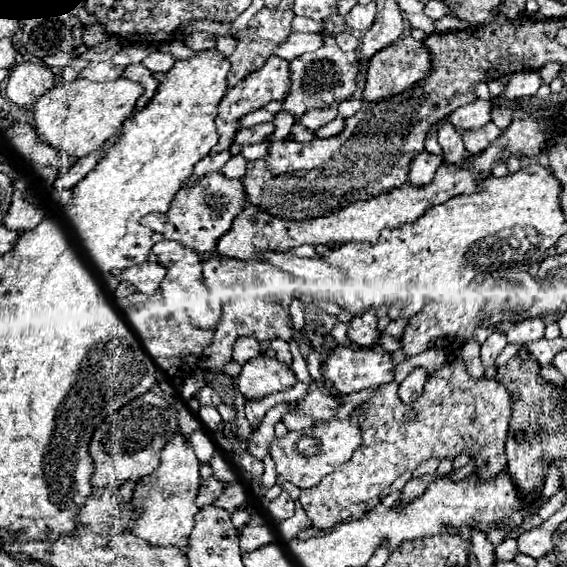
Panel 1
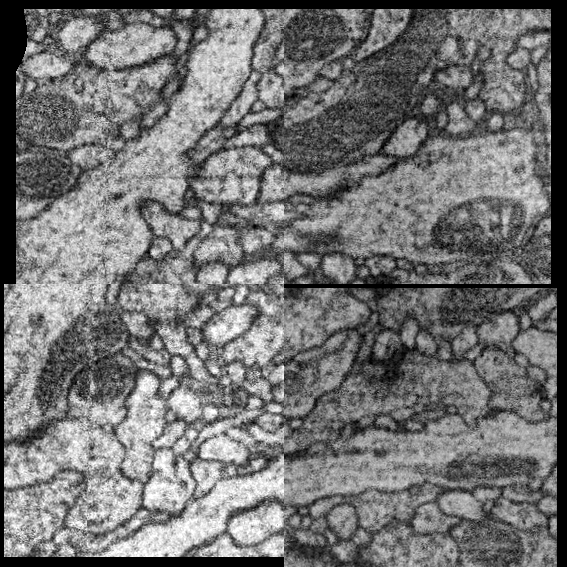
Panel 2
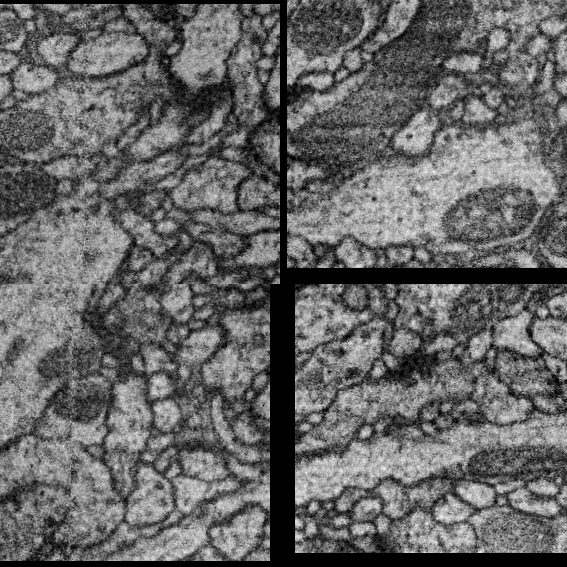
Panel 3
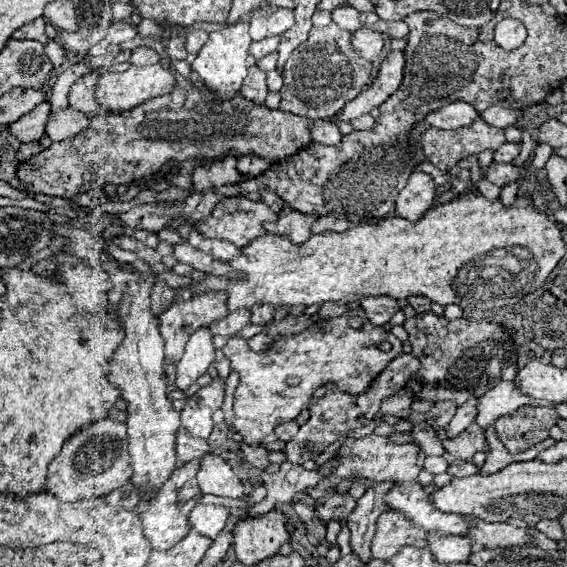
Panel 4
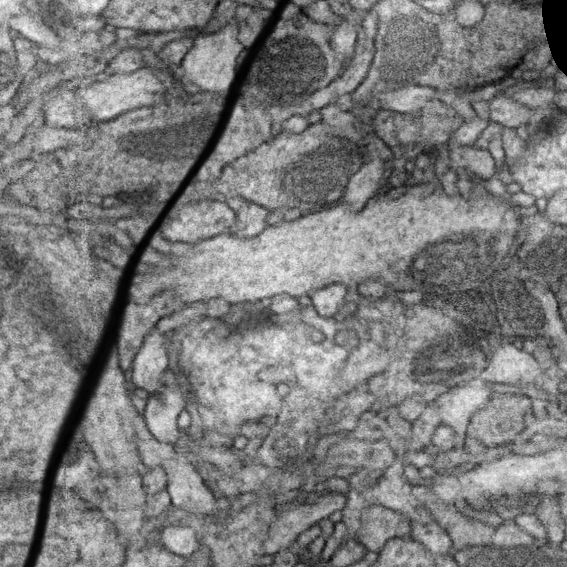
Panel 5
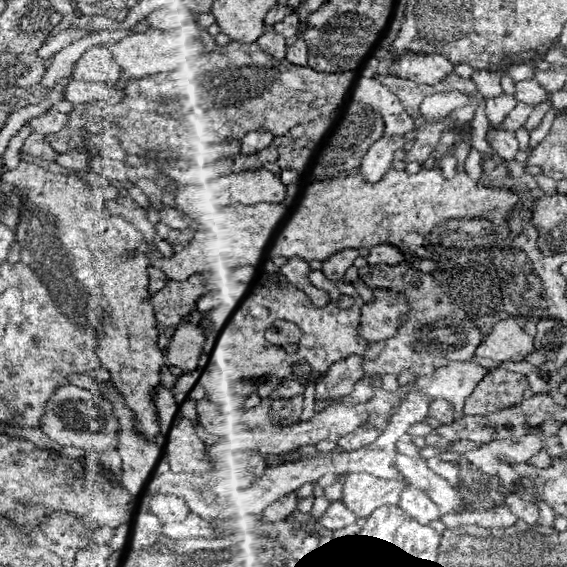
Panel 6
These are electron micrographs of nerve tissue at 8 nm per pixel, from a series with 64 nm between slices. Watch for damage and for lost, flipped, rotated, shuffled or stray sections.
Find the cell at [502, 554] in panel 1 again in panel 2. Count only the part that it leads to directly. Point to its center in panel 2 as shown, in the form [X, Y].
[484, 494]

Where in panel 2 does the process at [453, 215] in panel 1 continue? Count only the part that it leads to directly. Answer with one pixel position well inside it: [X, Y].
[460, 197]

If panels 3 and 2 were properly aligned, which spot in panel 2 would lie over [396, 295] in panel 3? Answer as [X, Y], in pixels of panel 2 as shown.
[376, 301]

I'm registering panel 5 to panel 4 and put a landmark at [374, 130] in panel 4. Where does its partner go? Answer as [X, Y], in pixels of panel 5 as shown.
[339, 118]

